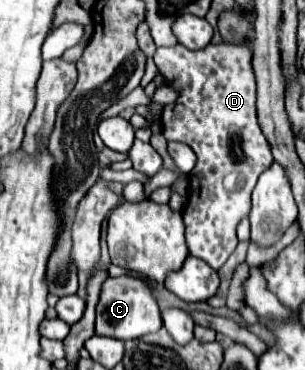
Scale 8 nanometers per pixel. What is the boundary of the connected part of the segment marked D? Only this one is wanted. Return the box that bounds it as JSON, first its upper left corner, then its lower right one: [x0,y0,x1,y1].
[155,44,273,270]

